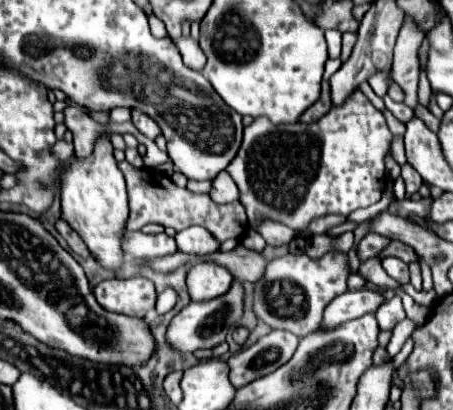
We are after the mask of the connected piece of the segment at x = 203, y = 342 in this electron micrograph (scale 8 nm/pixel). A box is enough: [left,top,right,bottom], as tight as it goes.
[167,280,243,352]

